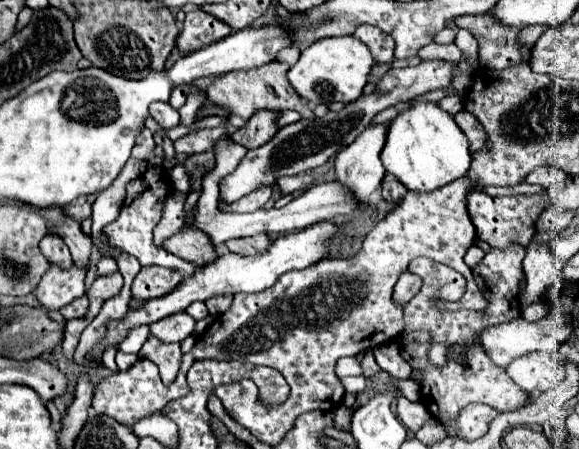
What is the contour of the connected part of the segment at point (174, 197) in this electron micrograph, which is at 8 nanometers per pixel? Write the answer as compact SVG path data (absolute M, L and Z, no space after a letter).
M172 191L170 197L166 199L164 209L162 209L162 219L160 219L158 227L154 229L156 245L162 245L162 241L168 239L168 235L174 235L184 227L184 221L182 221L184 211L182 211L182 207L184 207L186 197L188 197L188 193Z

